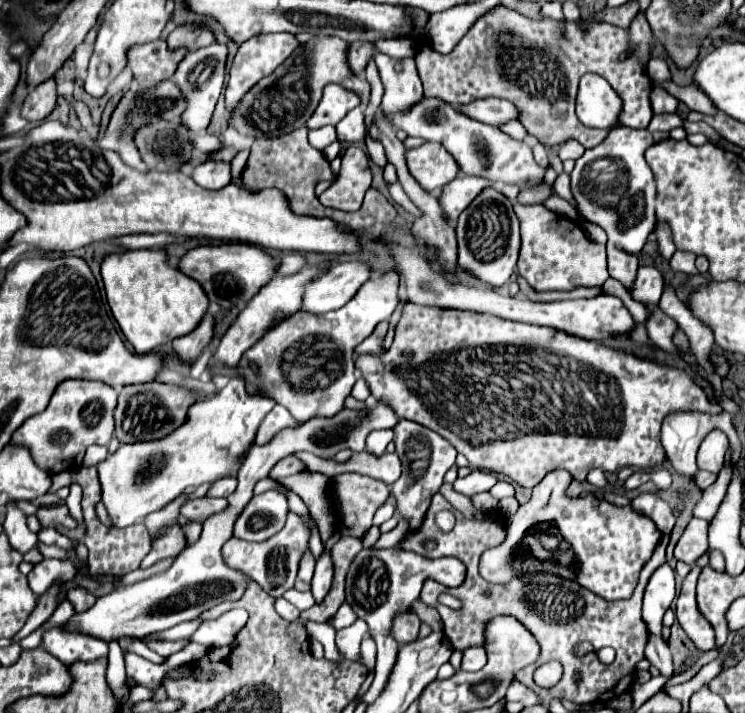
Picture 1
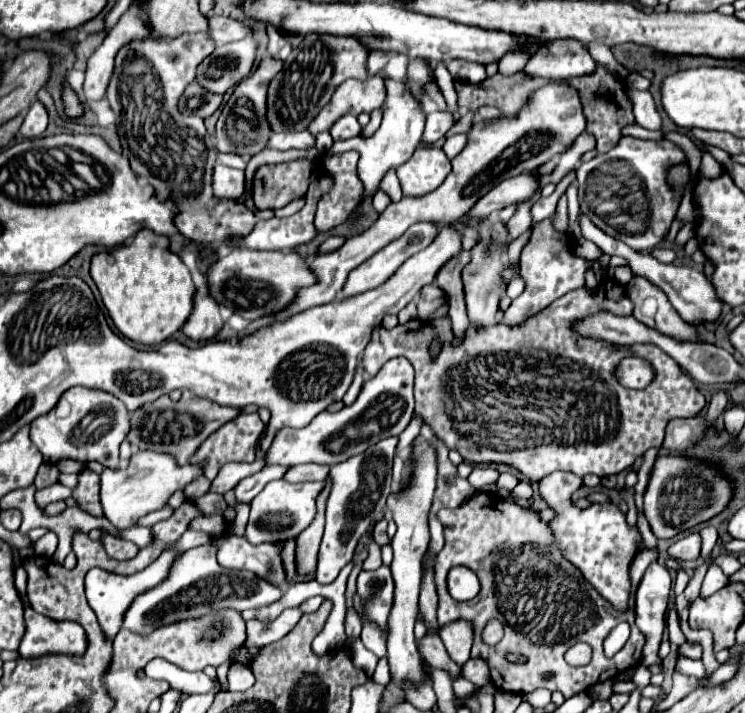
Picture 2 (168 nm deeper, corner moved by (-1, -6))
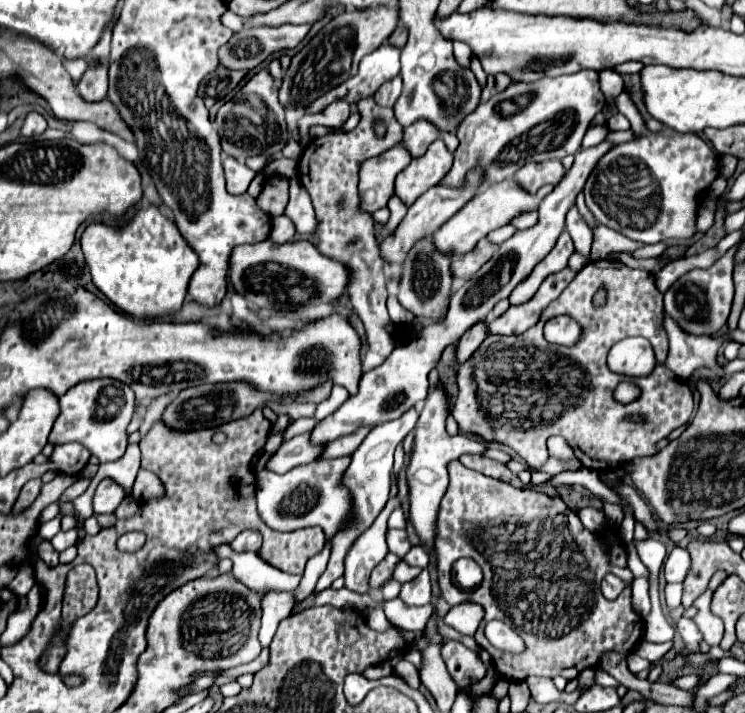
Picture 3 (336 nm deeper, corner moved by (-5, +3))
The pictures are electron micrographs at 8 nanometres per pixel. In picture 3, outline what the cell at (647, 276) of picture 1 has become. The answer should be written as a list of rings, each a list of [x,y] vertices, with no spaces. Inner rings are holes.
[[[664,316],[664,330],[670,338],[670,354],[666,366],[678,374],[678,378],[690,378],[690,374],[702,366],[722,374],[722,368],[716,362],[716,352],[728,340],[728,334],[724,334],[724,338],[692,336],[682,332],[680,326],[668,316]]]

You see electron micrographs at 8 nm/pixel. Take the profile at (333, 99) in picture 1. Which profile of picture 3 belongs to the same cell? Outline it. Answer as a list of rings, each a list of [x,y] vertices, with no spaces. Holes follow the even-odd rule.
[[[384,42],[378,50],[362,58],[360,70],[354,78],[322,94],[322,98],[316,98],[308,106],[308,112],[320,112],[334,100],[346,100],[350,104],[356,104],[360,98],[374,94],[384,82],[392,80],[396,74],[400,74],[400,48]]]

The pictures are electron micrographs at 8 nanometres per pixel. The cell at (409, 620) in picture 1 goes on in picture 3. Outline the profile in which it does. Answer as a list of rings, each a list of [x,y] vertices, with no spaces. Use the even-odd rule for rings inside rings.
[[[448,640],[442,646],[442,658],[444,658],[444,664],[446,664],[450,676],[458,684],[458,688],[466,688],[466,686],[480,682],[488,672],[488,668],[480,660],[478,652],[466,648],[454,640]]]

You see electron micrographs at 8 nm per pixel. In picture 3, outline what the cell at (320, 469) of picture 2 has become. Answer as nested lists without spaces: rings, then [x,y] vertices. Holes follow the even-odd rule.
[[[362,426],[362,430],[358,430],[354,434],[348,434],[346,438],[338,438],[338,440],[330,442],[328,448],[326,448],[326,452],[322,454],[322,458],[338,458],[338,456],[352,454],[362,444],[362,440],[366,438],[366,434],[370,430],[372,430],[372,426]]]

